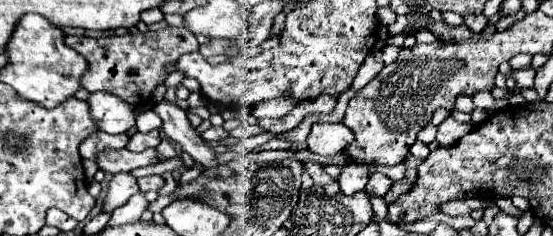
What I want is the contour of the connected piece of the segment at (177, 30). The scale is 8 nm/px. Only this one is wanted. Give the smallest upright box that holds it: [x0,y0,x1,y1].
[64,25,200,107]

